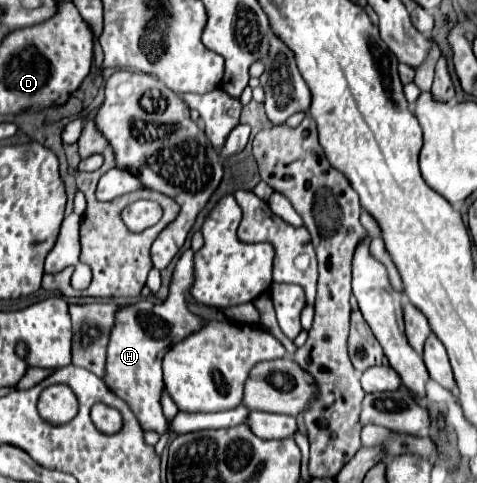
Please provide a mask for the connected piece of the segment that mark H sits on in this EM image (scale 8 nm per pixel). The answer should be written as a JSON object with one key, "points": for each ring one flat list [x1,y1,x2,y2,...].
{"points":[[187,249,175,267,169,299,161,305,155,305,151,301,139,301,135,305,125,305,117,313,117,323,111,331,109,347,107,347,107,375,105,375,105,385,121,397,129,409,137,415,143,431,155,431,159,435,163,433,193,433,201,429,223,429,223,427,233,427,245,423,245,415,249,415,247,407,235,407,231,411,221,411,221,413,187,413,179,411,173,421,167,421,163,411,161,411,161,391,165,387,163,375,161,375,161,359,167,353,167,349,175,341,183,341,187,335,195,333,201,329,201,325,207,321,205,317,193,315,187,305,185,305,185,293,189,293,191,287,191,259,193,251]]}

